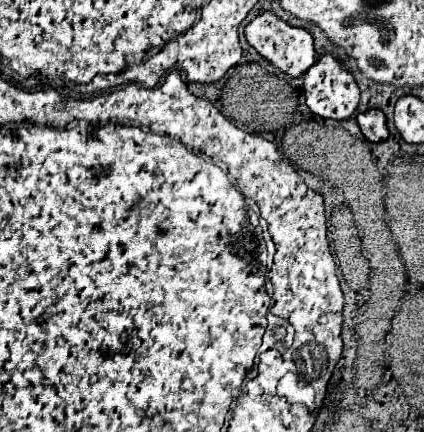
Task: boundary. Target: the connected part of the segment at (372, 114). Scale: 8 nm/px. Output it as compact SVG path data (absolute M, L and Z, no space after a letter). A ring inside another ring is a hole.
M371 108L363 114L357 116L357 122L361 126L361 132L367 140L371 142L381 142L389 136L389 130L387 130L387 118L383 114L383 110L379 108Z

